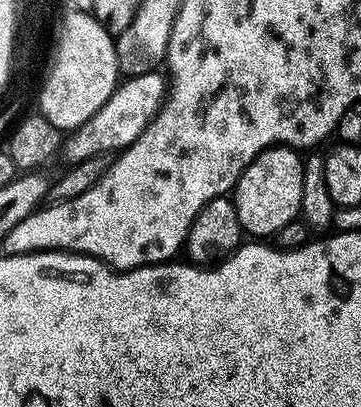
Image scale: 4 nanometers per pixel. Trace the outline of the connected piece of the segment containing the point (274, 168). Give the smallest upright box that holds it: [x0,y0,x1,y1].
[233,148,306,238]

